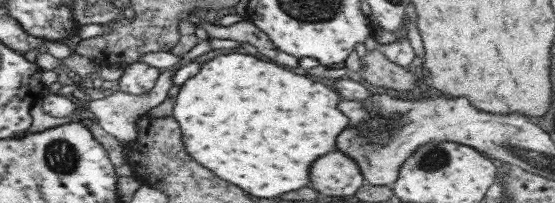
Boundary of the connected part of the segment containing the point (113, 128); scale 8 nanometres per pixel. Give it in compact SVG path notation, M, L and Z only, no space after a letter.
M208 37L205 39L198 40L195 46L193 46L188 52L180 56L180 60L176 62L172 67L168 69L161 70L152 86L152 89L142 95L130 95L129 93L124 93L123 91L116 90L108 96L104 96L102 99L89 101L85 106L83 113L86 115L88 113L96 118L97 124L99 127L108 135L116 138L123 146L128 144L133 144L134 139L136 138L136 126L135 119L147 113L152 107L156 107L159 103L162 103L164 99L167 98L166 93L168 89L173 85L171 82L171 75L174 70L177 70L179 67L189 64L192 59L207 53L212 48L209 45Z

